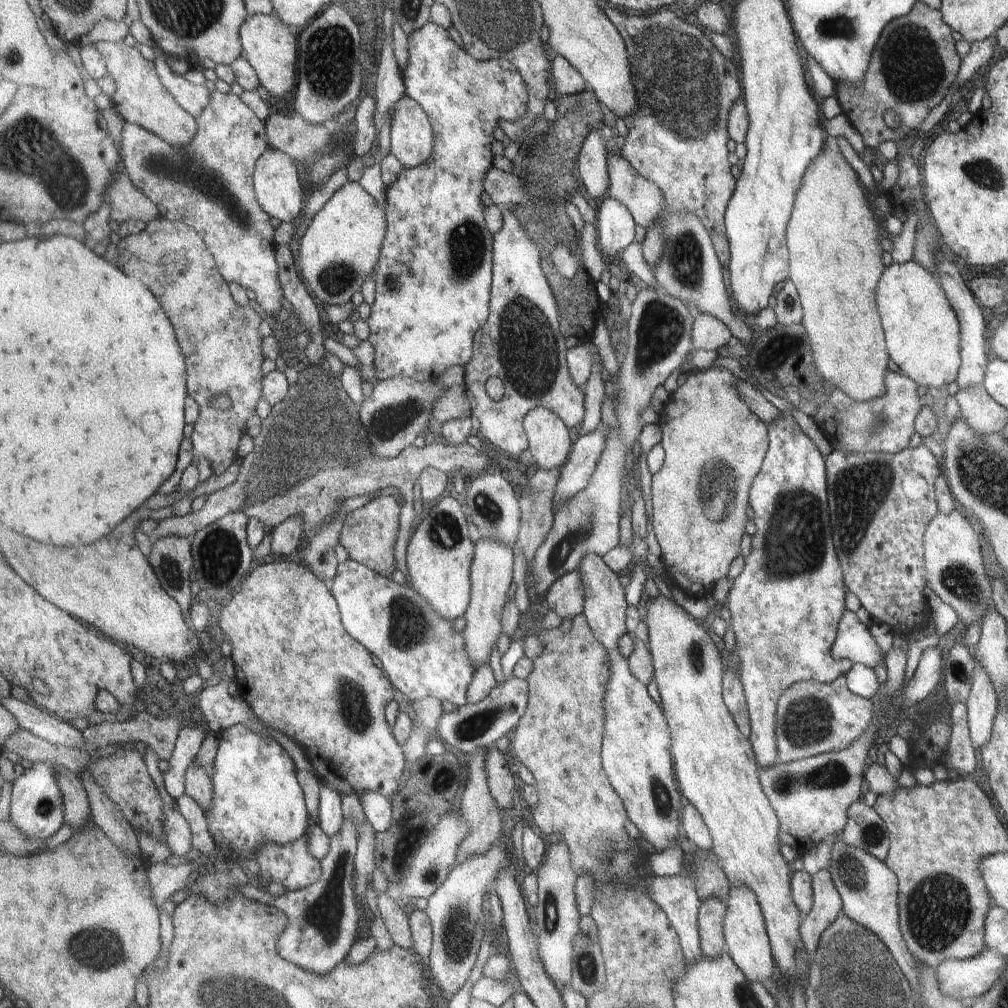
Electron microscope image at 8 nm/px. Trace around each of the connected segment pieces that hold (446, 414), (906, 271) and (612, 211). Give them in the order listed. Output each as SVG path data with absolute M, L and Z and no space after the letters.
M454 385L435 400L433 416L446 424L454 419L473 416L473 406L465 385Z
M914 261L901 265L892 263L886 267L884 276L876 286L876 302L888 354L898 364L900 372L935 393L942 386L948 386L950 382L957 380L961 367L961 330L955 312L936 276Z
M607 196L598 204L600 224L599 247L607 259L615 262L622 253L636 243L636 230L639 222L631 208L616 197Z

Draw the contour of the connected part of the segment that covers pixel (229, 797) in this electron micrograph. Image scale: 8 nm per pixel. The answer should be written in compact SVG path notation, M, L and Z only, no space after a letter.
M246 723L224 730L219 735L223 740L214 767L215 803L211 811L205 814L218 853L225 854L225 860L230 865L234 858L244 865L247 860L257 860L259 848L268 843L289 845L300 840L310 824L310 814L306 806L306 794L298 780L299 771L294 758L273 737L251 731Z

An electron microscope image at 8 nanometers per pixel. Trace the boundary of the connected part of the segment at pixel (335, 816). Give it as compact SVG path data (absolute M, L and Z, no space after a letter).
M321 782L321 808L319 812L321 825L324 830L334 838L344 828L346 818L343 809L343 796L332 786Z

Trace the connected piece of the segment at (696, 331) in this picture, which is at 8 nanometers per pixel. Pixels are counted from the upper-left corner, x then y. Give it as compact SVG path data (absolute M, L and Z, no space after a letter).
M700 313L696 315L695 328L692 331L693 345L697 349L715 350L726 347L733 334L730 329L714 315Z

